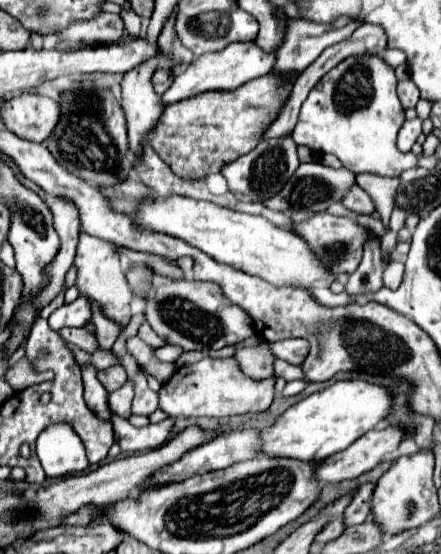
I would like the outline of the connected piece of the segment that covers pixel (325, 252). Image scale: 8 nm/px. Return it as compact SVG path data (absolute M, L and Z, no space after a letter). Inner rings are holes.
M317 213L305 221L299 223L291 223L291 231L295 235L299 235L307 247L317 255L317 259L323 263L323 267L327 267L331 273L345 273L351 275L357 265L361 263L361 255L363 255L363 245L369 237L369 233L357 225L351 217L335 217L331 213Z

